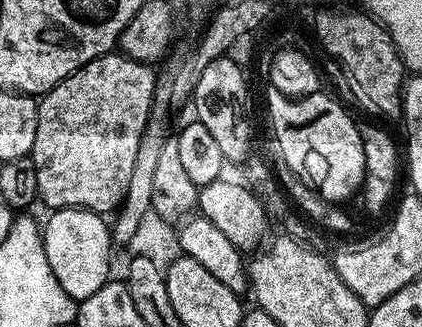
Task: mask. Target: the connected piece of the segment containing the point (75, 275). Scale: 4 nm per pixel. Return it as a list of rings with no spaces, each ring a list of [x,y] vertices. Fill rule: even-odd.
[[[56,209],[50,216],[47,225],[45,221],[41,229],[45,255],[53,275],[57,275],[57,283],[61,283],[61,287],[78,303],[93,295],[93,291],[101,288],[112,276],[111,265],[107,262],[113,250],[111,231],[100,214],[87,209]]]

